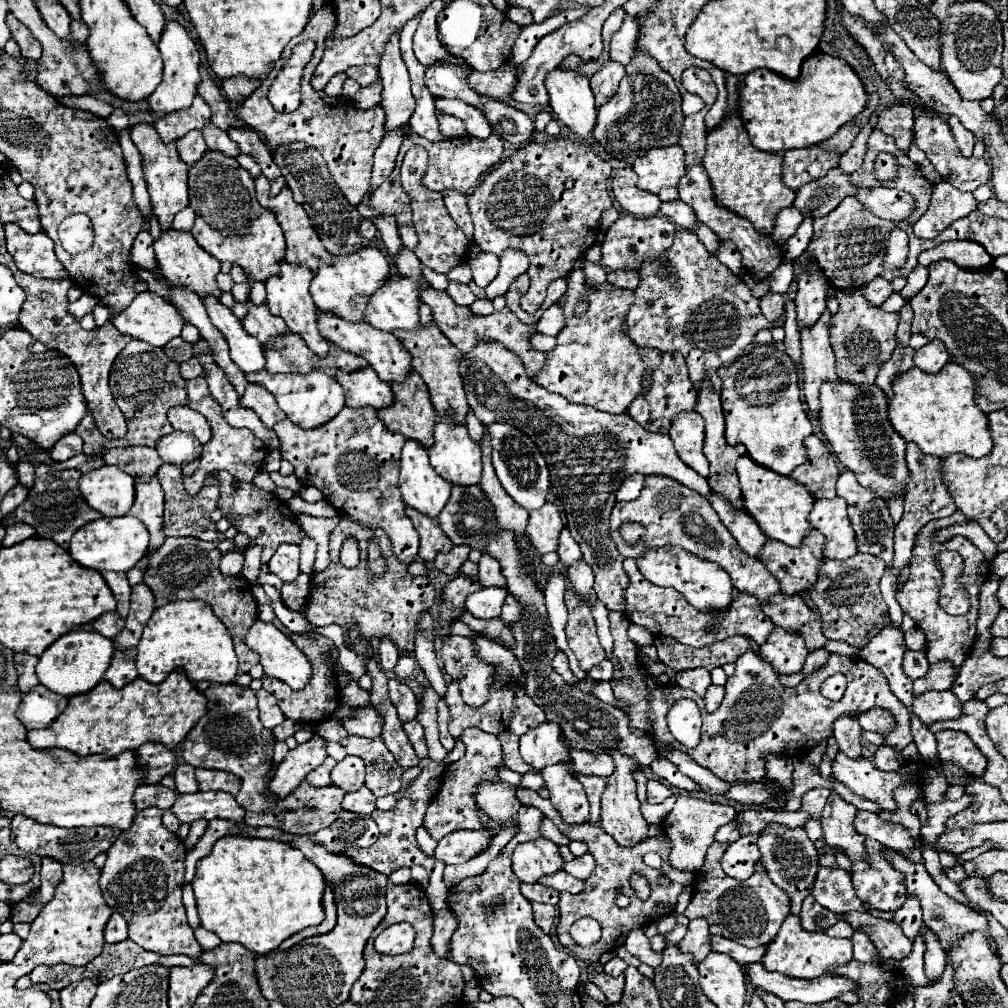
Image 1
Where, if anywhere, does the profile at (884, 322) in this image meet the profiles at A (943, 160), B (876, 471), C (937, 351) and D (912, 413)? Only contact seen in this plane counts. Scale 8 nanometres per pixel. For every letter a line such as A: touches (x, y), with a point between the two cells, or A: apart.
A: apart
B: touches (856, 384)
C: apart
D: apart

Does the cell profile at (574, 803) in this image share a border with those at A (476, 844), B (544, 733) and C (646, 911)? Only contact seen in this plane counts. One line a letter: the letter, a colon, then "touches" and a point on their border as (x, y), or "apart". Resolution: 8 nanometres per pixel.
A: apart
B: touches (556, 763)
C: touches (561, 816)

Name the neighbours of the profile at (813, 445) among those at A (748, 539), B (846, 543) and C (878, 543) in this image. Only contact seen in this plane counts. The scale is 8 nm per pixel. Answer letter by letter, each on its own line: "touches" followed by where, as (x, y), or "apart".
A: apart
B: touches (826, 499)
C: touches (835, 485)

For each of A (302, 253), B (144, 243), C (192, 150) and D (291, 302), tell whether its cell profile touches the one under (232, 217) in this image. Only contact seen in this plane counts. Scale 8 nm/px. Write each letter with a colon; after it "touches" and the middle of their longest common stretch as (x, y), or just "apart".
A: touches (274, 216)
B: apart
C: touches (200, 159)
D: touches (275, 275)

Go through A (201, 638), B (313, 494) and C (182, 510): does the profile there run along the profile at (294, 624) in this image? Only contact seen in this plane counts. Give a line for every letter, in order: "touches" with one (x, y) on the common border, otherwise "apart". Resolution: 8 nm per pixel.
A: apart
B: apart
C: apart

